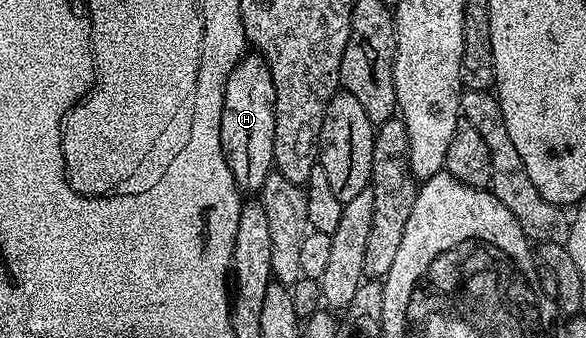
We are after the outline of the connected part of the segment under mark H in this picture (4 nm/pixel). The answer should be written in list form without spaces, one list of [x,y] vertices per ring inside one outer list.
[[[246,53],[235,64],[235,72],[227,78],[223,116],[221,117],[221,143],[231,176],[242,192],[260,192],[267,176],[274,173],[273,149],[275,148],[275,84],[271,80],[269,65],[262,54]]]

